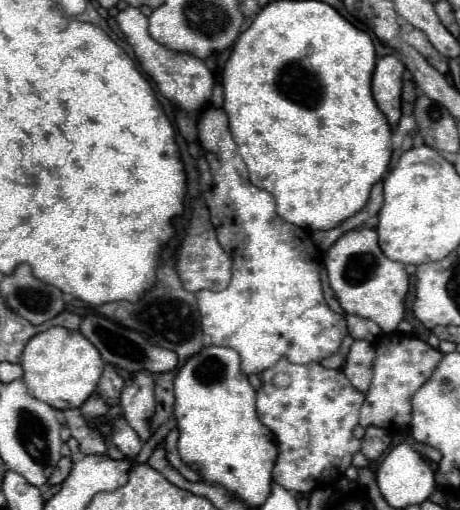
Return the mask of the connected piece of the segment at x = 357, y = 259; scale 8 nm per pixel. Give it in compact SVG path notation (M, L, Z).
M361 228L343 234L325 252L323 262L329 274L329 284L335 290L335 296L347 314L369 318L377 322L381 330L387 334L397 330L399 322L405 316L405 296L409 292L409 276L401 262L393 262L381 252L375 230Z

